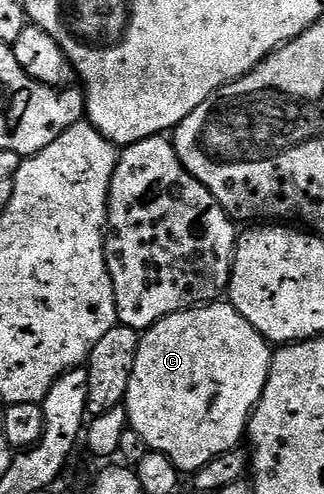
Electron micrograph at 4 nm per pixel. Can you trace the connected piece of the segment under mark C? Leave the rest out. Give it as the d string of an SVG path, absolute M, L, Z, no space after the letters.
M230 302L221 303L205 303L202 306L188 308L186 312L169 314L165 318L158 320L152 328L146 329L140 335L137 358L133 362L133 374L129 378L129 390L127 391L125 407L130 431L141 434L141 438L147 443L150 451L160 452L168 456L175 464L175 467L183 474L187 474L187 472L188 474L194 474L199 469L204 468L210 460L217 458L217 454L240 447L241 442L239 442L239 439L241 441L244 439L247 423L251 421L251 413L259 405L259 399L265 390L265 382L269 378L271 357L273 355L272 345Z

